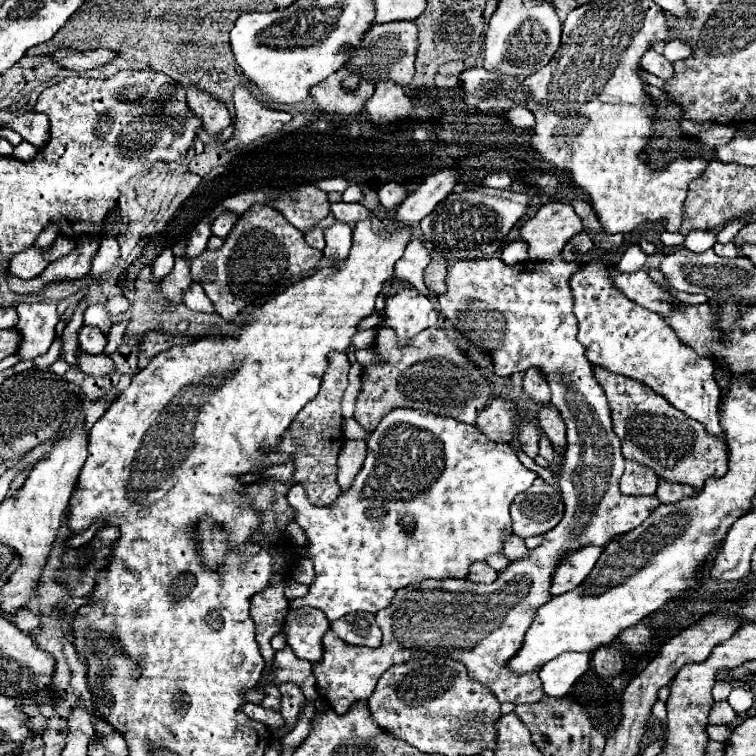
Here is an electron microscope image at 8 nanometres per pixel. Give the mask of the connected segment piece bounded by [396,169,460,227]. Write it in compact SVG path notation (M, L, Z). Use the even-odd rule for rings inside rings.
M444 169L434 175L430 175L412 195L406 197L406 201L398 207L396 219L404 225L416 227L432 209L446 199L452 189L460 183L458 169Z

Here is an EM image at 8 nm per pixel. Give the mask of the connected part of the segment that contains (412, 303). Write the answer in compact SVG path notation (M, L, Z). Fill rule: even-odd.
M404 289L400 295L388 299L384 315L384 325L396 329L398 339L402 341L438 323L436 307L416 289Z

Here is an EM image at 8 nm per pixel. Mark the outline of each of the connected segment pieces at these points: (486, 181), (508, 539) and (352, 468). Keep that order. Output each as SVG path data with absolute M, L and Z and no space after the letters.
M496 172L488 175L480 180L480 184L484 187L491 187L495 189L509 188L512 184L511 177L505 172Z
M506 535L504 537L504 555L508 559L522 559L526 555L526 547L524 547L524 539L516 537L516 535Z
M354 439L344 443L338 457L338 485L342 487L342 491L348 491L348 485L352 485L352 479L356 471L360 471L364 459L366 459L366 439Z

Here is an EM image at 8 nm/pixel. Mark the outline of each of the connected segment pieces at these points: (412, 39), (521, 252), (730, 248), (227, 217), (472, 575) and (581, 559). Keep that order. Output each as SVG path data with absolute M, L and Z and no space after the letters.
M392 21L392 23L374 23L368 31L368 39L364 39L364 47L352 55L350 63L352 67L358 67L358 71L370 79L396 79L402 87L408 87L408 83L414 77L414 59L418 51L418 27L416 21Z
M514 241L502 249L502 261L508 265L522 263L528 259L528 245L522 241Z
M716 243L714 245L714 253L716 255L722 255L722 257L740 257L740 249L734 245L734 243Z
M231 212L223 213L213 222L212 234L224 239L230 233L237 220L237 215Z
M476 561L468 573L468 579L474 583L492 583L492 581L496 581L496 577L498 577L498 573L484 561Z
M584 547L580 551L574 551L572 555L568 555L568 559L564 559L564 563L560 563L554 581L552 581L552 595L562 595L566 591L572 591L574 587L578 587L588 573L594 569L598 557L602 553L602 547Z

